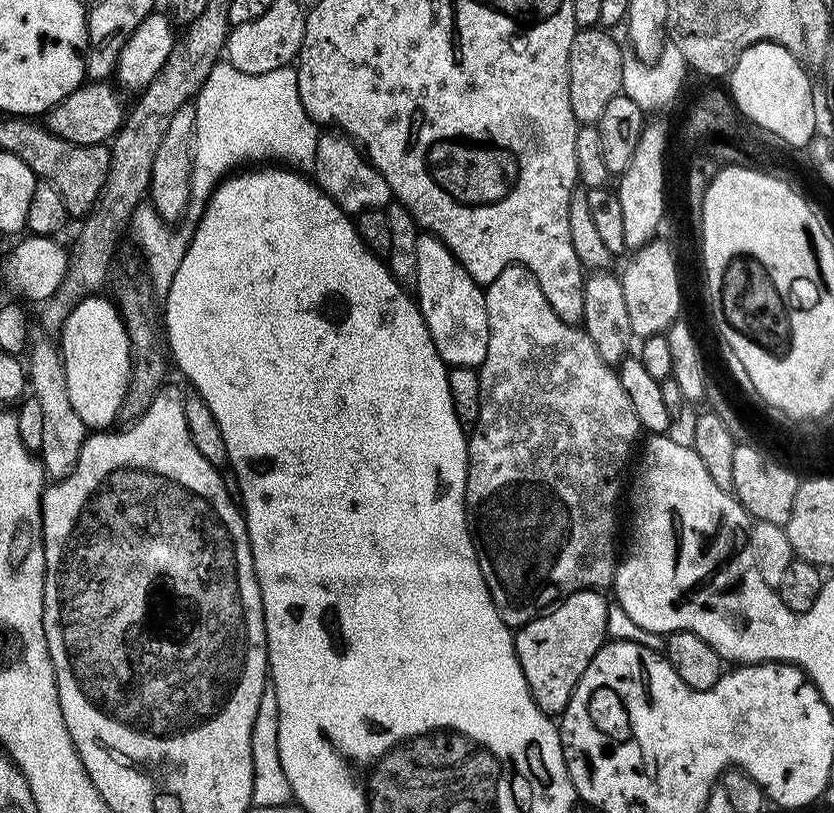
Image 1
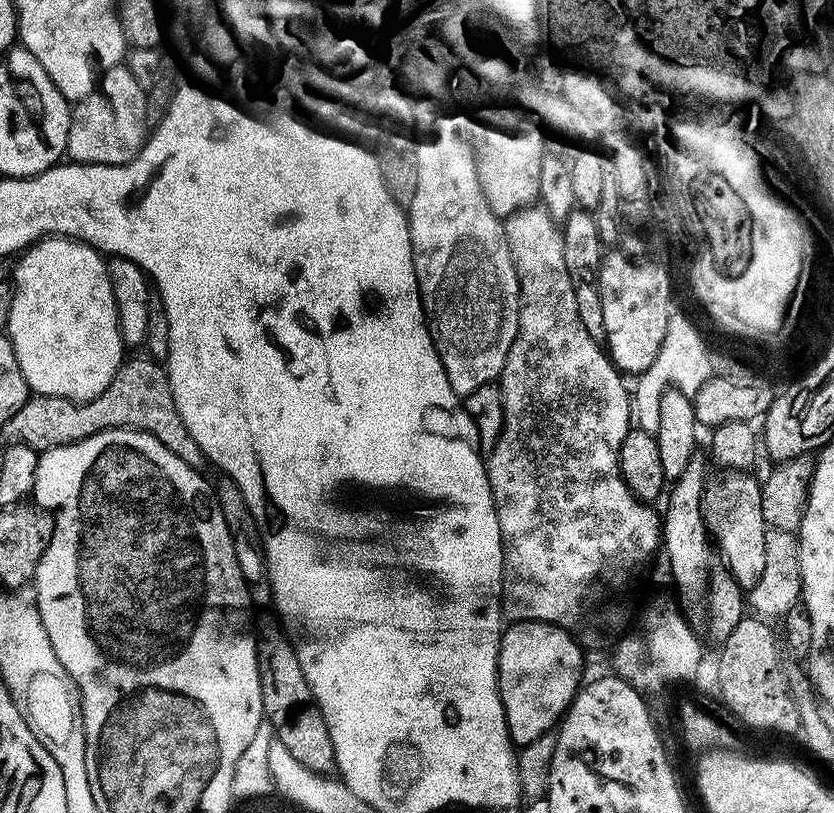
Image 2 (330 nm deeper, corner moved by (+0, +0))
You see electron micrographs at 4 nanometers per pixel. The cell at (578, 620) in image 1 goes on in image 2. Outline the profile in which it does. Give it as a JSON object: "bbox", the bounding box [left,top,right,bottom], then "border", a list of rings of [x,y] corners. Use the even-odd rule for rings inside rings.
{"bbox":[503,624,589,746],"border":[[[514,624],[503,633],[504,642],[504,705],[508,708],[508,717],[512,730],[521,745],[528,746],[535,740],[547,741],[560,727],[560,723],[572,709],[572,701],[580,693],[589,679],[588,660],[585,649],[579,640],[560,628],[557,624]]]}

